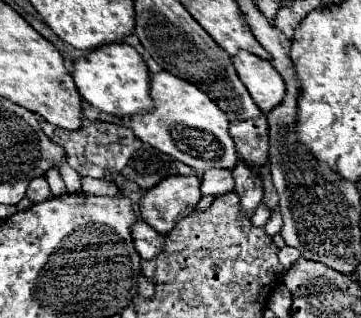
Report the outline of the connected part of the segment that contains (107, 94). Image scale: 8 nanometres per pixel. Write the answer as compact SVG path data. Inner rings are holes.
M105 43L99 49L91 51L85 57L79 57L73 63L73 79L85 101L97 107L103 113L125 117L147 111L153 107L153 99L149 93L151 73L143 61L143 57L125 43Z

